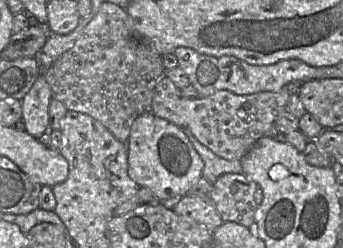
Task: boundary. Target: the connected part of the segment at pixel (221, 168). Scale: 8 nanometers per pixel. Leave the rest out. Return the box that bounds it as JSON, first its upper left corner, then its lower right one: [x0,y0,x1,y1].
[180,127,243,184]

